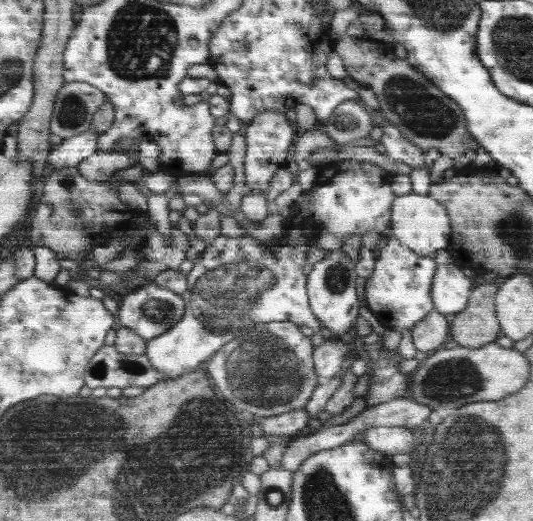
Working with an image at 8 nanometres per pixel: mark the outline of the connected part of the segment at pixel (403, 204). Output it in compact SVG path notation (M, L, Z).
M409 193L401 195L394 201L394 217L391 220L390 234L395 236L404 246L415 250L421 257L435 257L435 251L445 249L450 245L449 237L452 237L449 219L447 219L446 206L435 201L428 195Z

